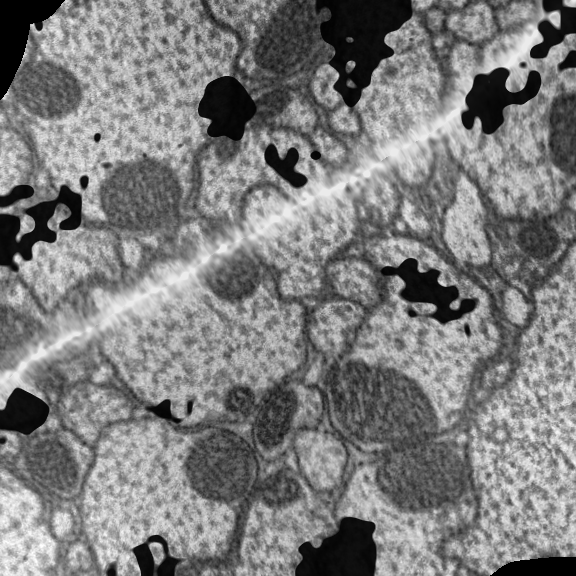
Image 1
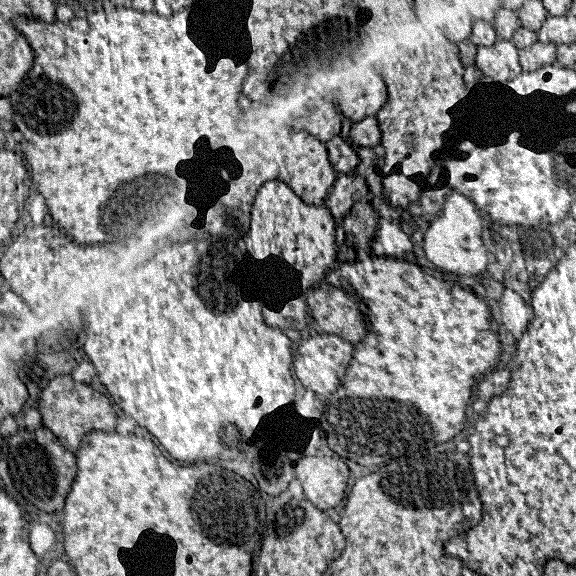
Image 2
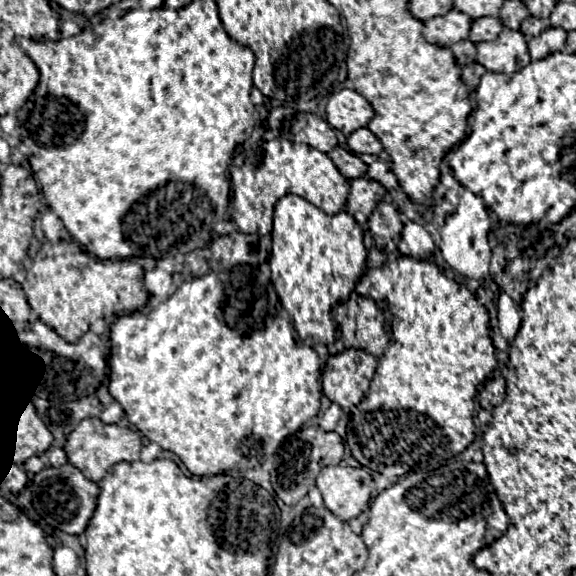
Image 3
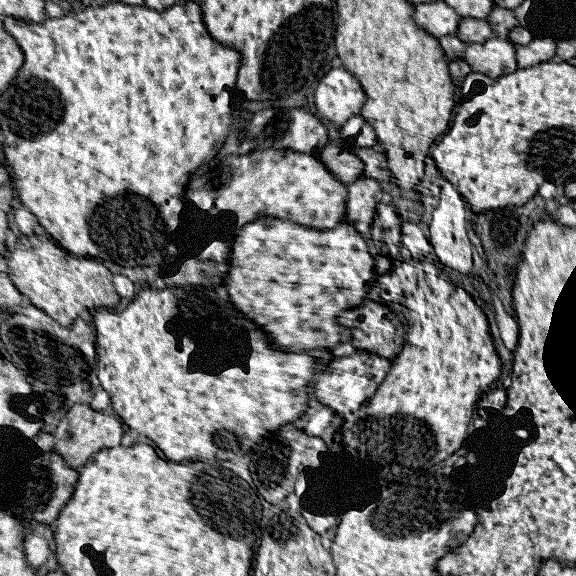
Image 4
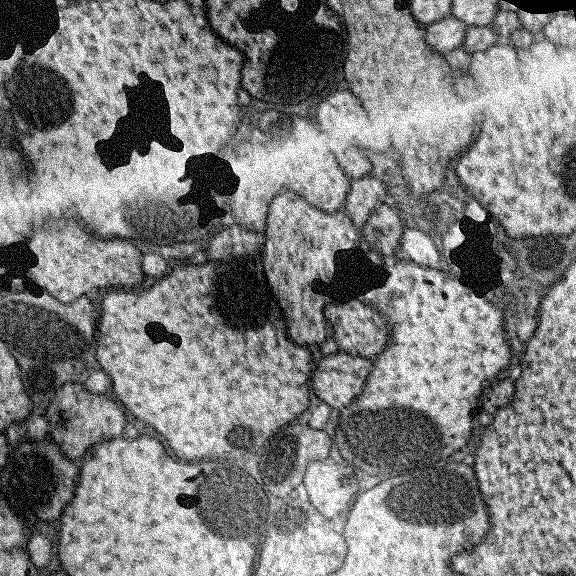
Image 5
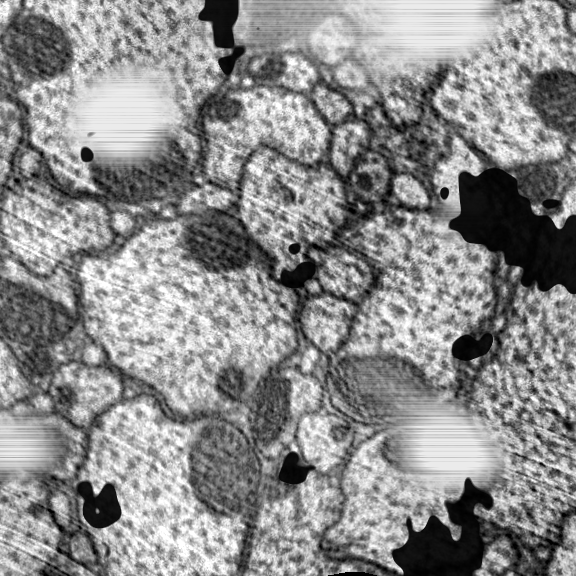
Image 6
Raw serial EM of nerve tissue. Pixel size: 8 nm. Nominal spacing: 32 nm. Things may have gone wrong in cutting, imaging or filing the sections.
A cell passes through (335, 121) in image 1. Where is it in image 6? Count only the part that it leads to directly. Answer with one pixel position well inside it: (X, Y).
(351, 74)

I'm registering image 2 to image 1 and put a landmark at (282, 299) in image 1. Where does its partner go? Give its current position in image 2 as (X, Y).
(265, 327)

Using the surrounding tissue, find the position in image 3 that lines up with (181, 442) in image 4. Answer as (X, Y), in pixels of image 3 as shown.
(206, 453)

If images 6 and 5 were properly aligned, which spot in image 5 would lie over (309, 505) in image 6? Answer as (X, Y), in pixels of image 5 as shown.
(316, 545)

